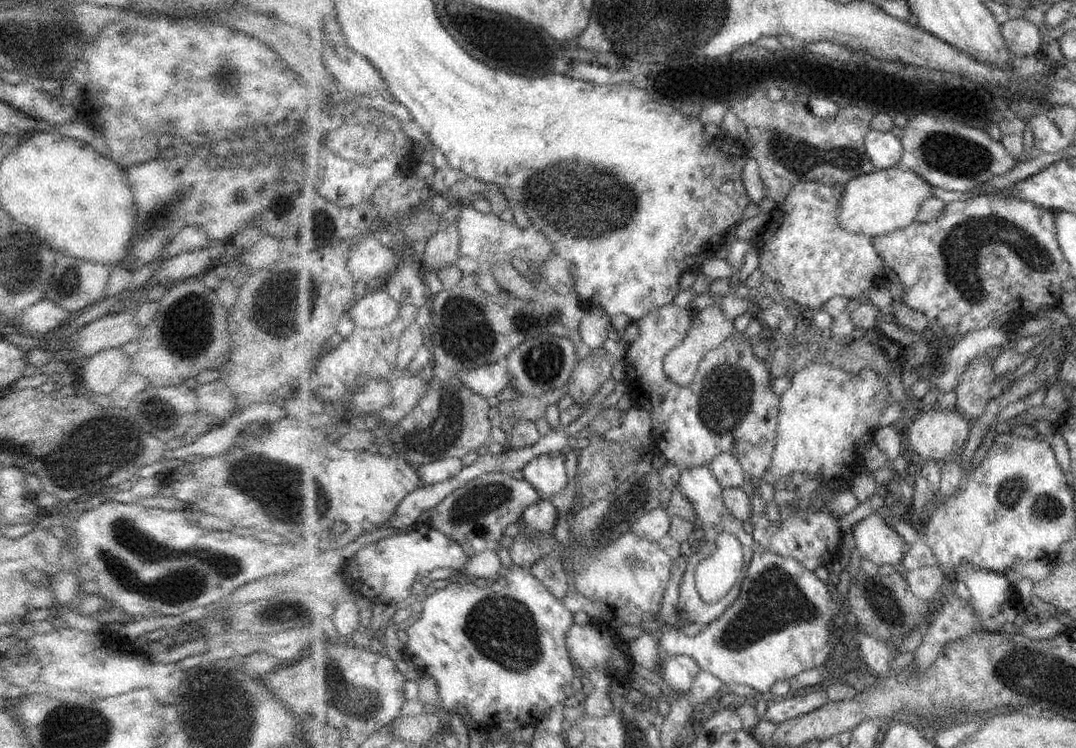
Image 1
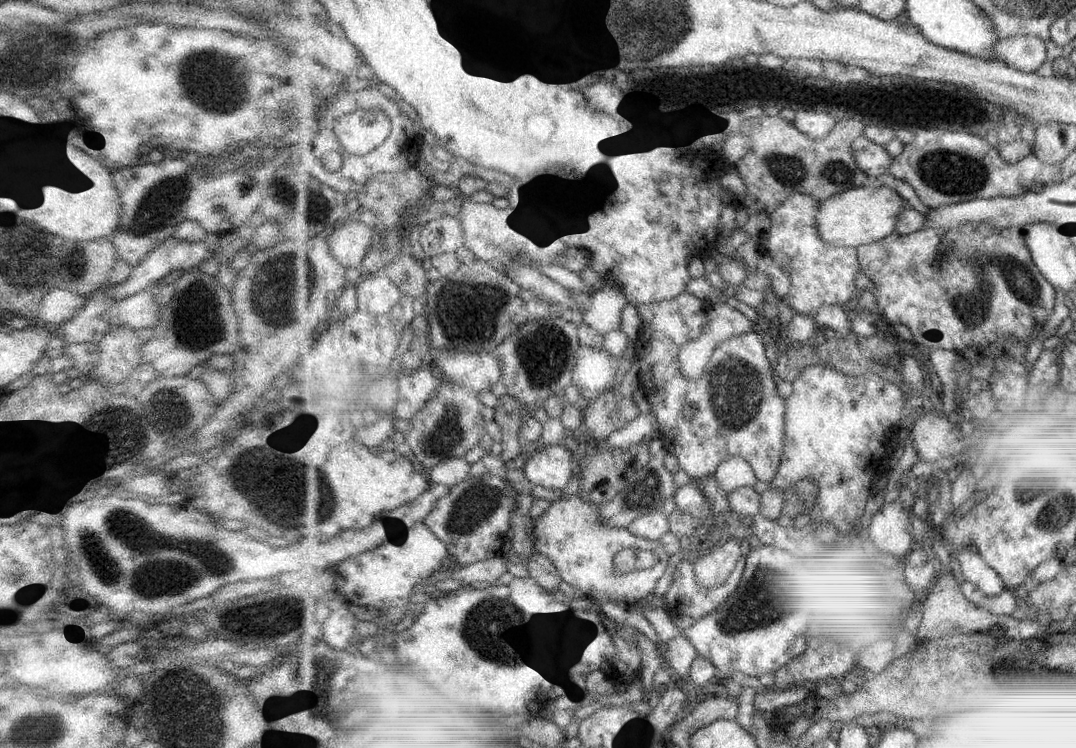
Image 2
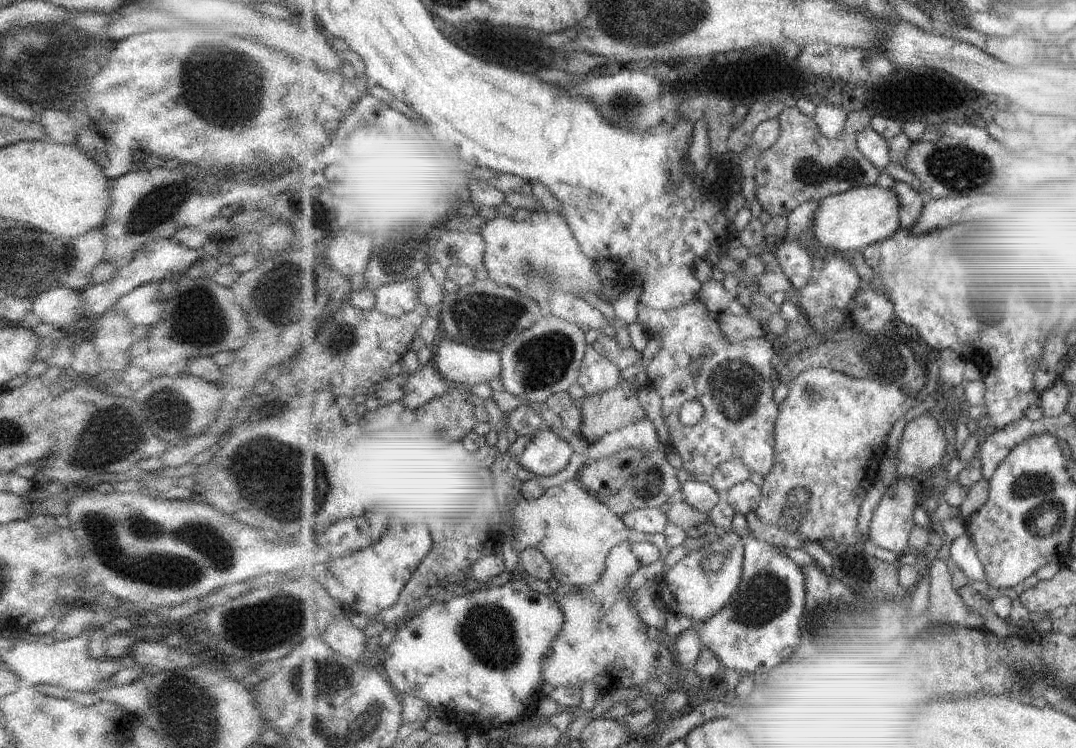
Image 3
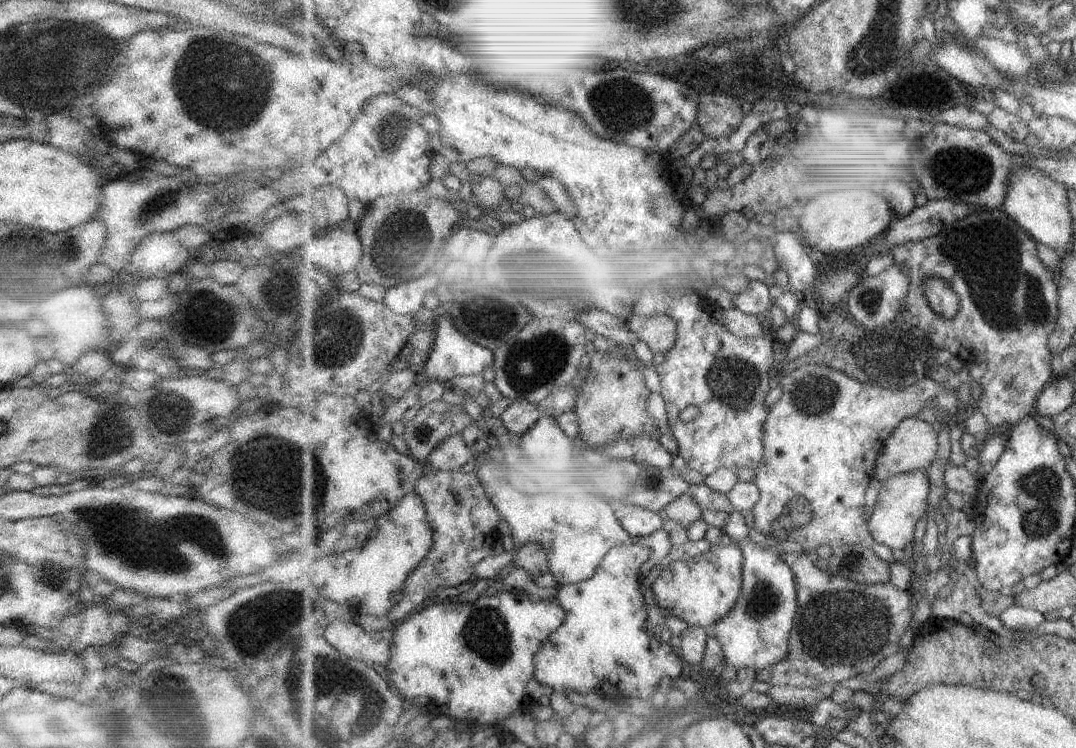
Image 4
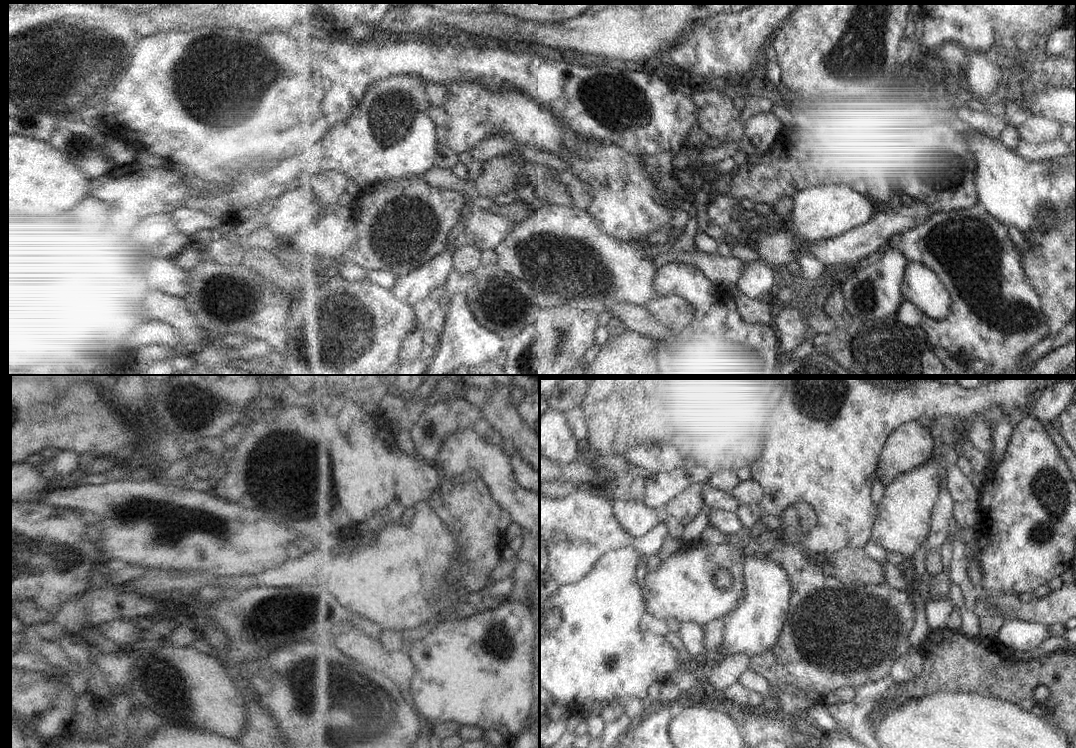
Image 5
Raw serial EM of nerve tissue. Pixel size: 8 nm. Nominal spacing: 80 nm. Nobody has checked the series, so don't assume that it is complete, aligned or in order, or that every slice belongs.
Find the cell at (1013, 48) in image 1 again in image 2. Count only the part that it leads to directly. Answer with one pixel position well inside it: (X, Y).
(1027, 54)

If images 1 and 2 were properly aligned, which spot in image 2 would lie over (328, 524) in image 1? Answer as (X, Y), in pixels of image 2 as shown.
(329, 528)

